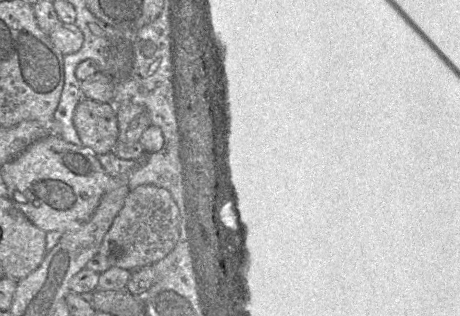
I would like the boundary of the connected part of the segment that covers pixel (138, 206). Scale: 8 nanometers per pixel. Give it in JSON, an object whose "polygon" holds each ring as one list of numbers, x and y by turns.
{"polygon":[[140,185,127,194,124,204,101,242,98,254,102,255,110,267,128,271,152,265,164,258,175,246,178,239,178,208,170,193,153,185]]}

